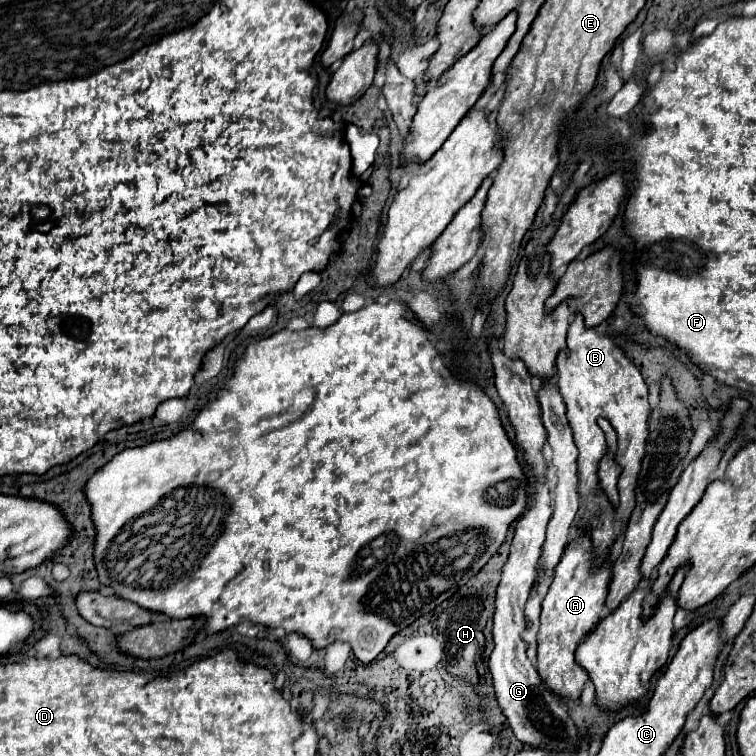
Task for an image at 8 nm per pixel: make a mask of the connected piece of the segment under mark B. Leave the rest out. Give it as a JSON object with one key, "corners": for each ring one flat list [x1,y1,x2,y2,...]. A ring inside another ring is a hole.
{"corners":[[575,313,575,319,567,333,567,351,561,351,557,357,557,385,567,405,567,419,579,447,579,493,581,493,581,515,575,521,577,525,591,527,593,547,597,557,603,559,607,549,615,543,621,533,623,523,629,519,631,509,635,507,635,483,641,469,641,459,645,455,647,439,647,417,651,413,647,401,647,383,641,377,635,363,625,355,625,351,615,343,607,333,597,333,595,327,587,327,581,313],[605,417,611,421,619,435,617,463,623,467,619,477,621,505,617,509,599,493,597,485,597,465,605,455,607,445,603,441,603,431,597,425,597,419]]}

